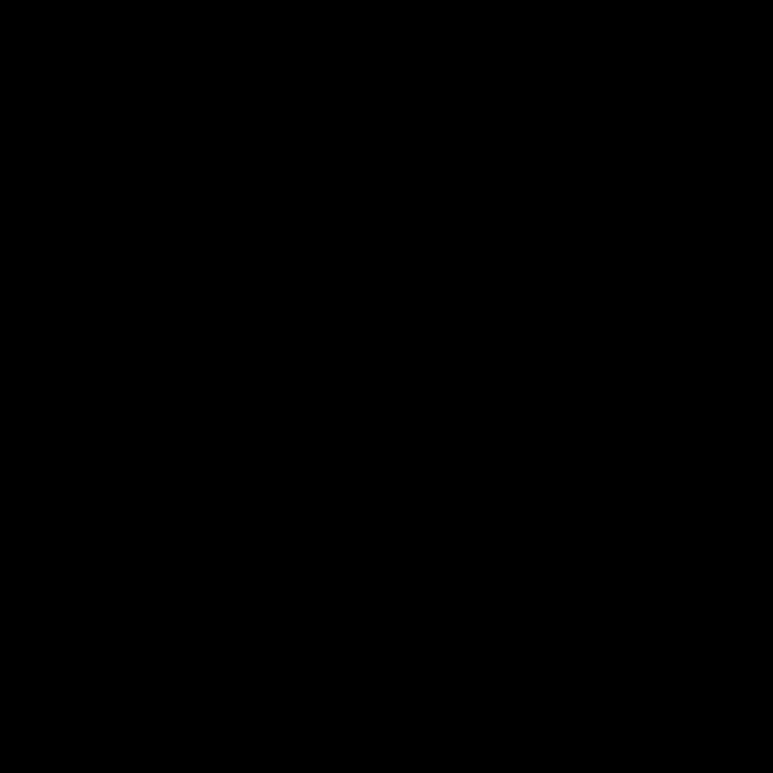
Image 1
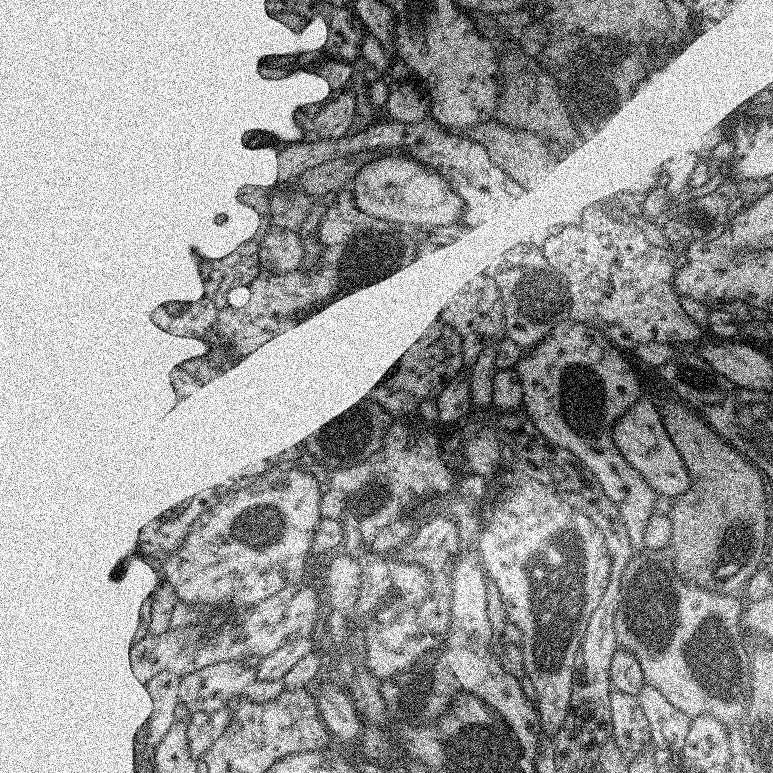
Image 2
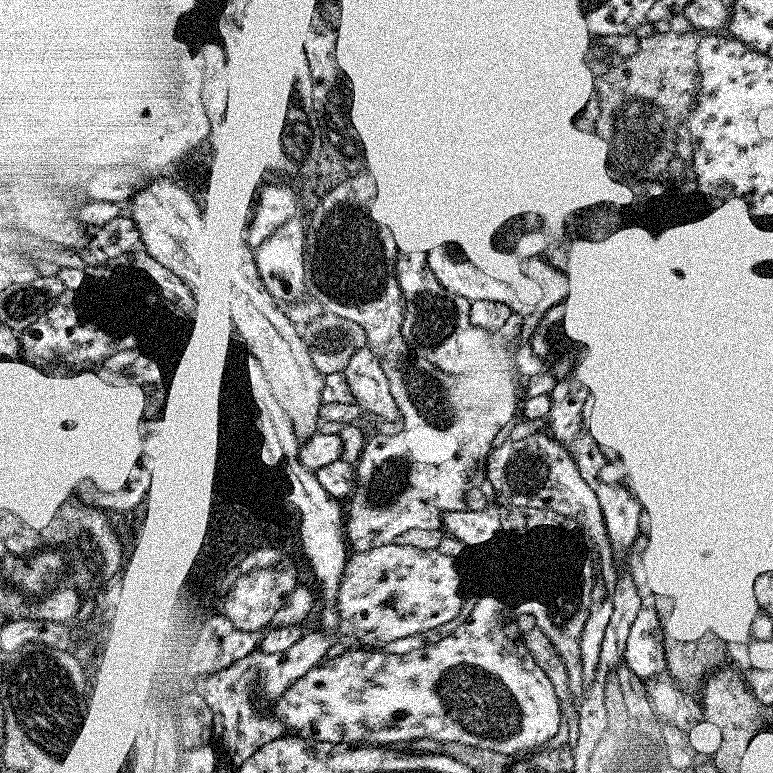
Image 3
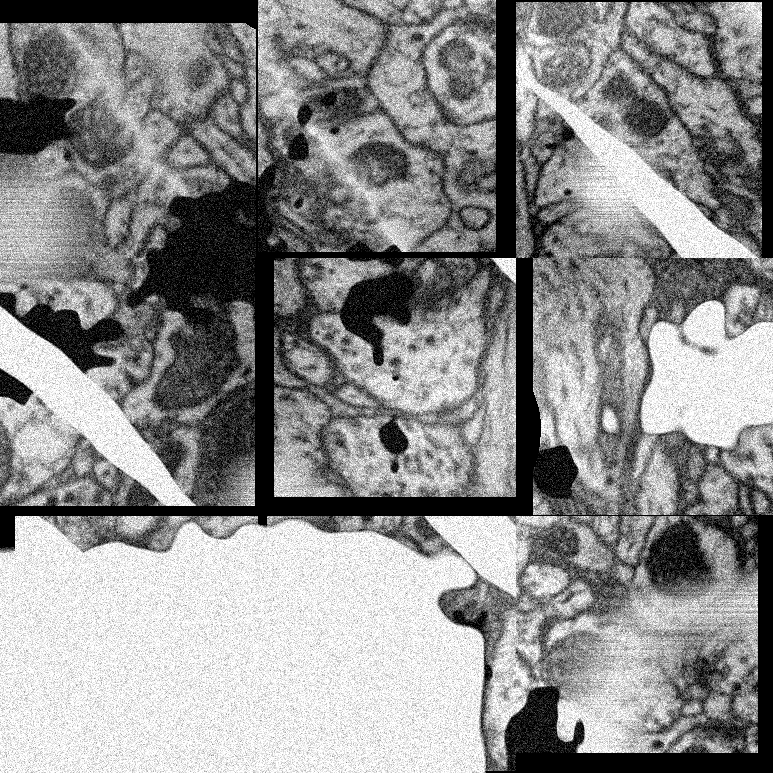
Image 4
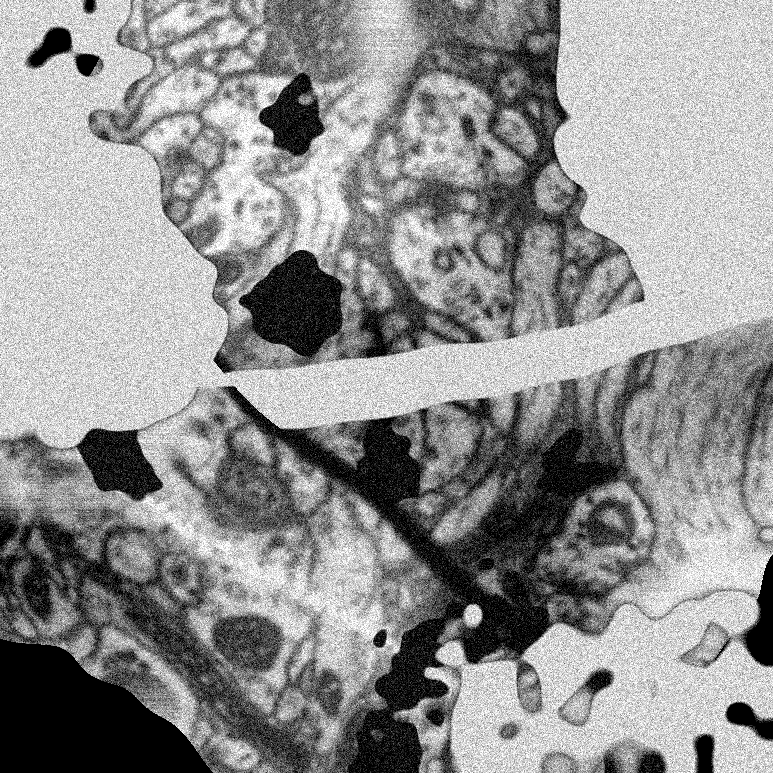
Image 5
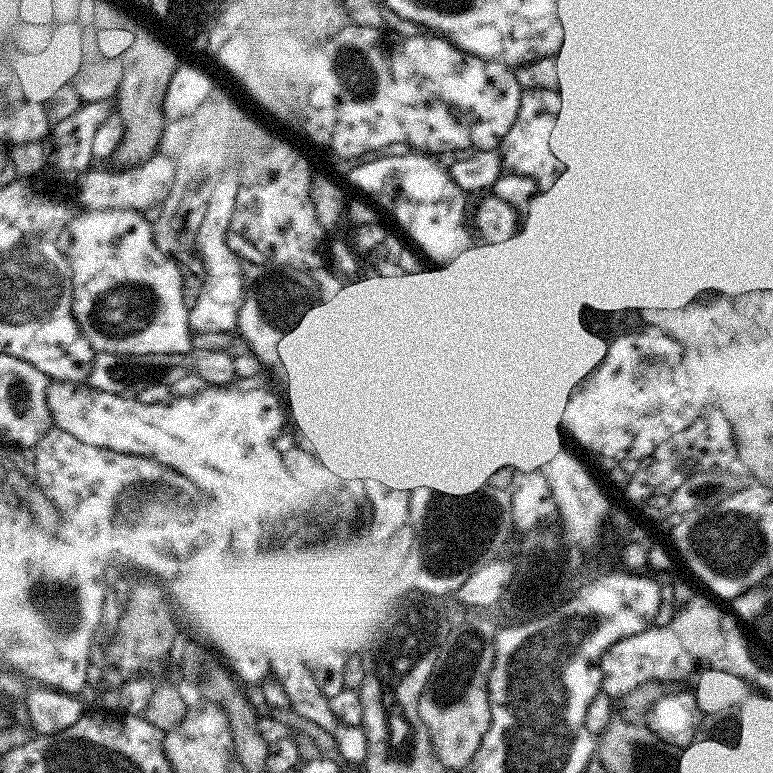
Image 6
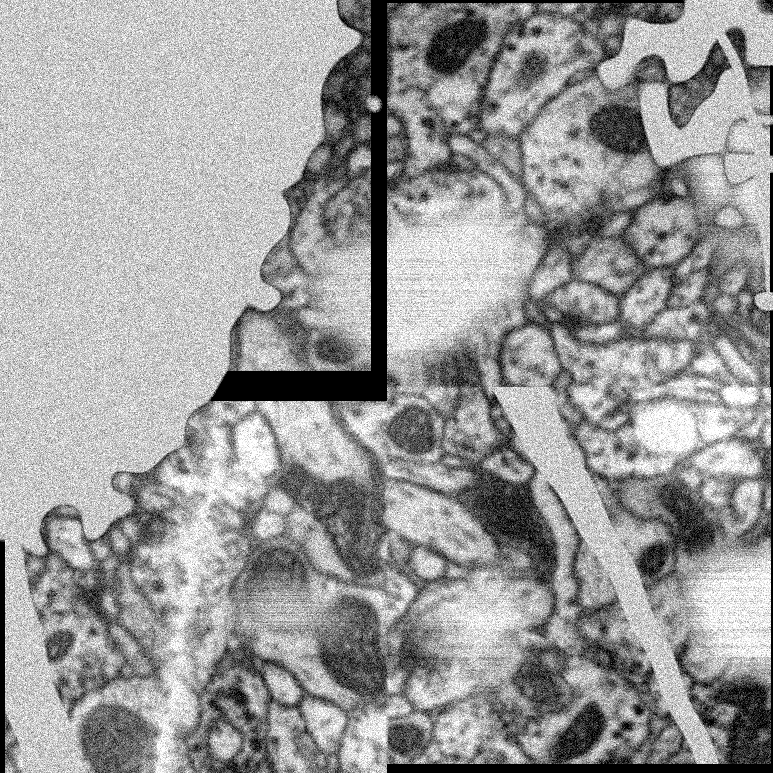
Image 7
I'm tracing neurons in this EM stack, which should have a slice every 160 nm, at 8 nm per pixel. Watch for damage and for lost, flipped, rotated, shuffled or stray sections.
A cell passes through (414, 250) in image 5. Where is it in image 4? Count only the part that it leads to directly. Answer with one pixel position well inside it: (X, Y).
(341, 278)

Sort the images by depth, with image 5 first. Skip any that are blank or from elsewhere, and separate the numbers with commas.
5, 4, 6, 3, 2, 7

